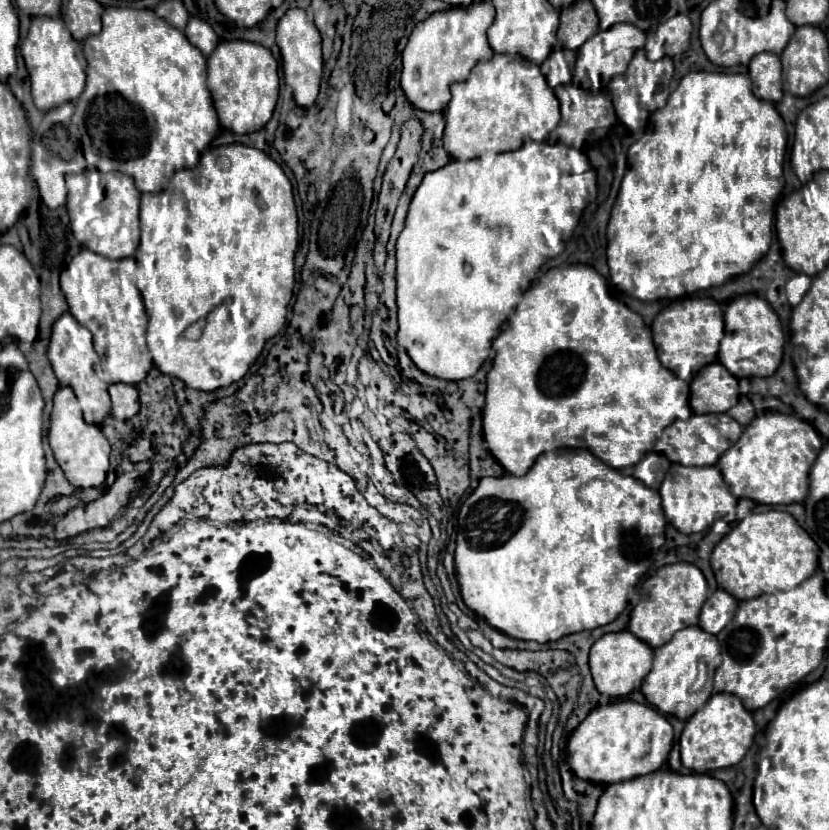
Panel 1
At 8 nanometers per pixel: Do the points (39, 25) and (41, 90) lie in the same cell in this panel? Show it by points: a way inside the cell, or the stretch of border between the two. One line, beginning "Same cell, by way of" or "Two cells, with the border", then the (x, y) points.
Same cell, by way of (35, 29), (46, 55), (54, 68), (42, 86)

